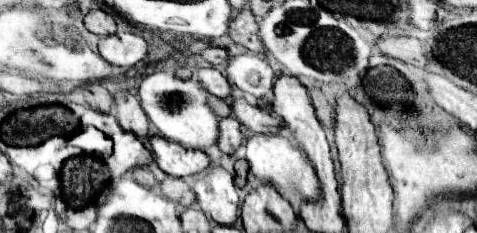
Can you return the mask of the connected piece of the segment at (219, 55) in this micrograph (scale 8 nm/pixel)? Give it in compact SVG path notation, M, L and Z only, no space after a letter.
M207 46L203 52L201 52L201 58L207 60L211 66L219 66L227 60L227 50L223 48L217 48L217 46Z

